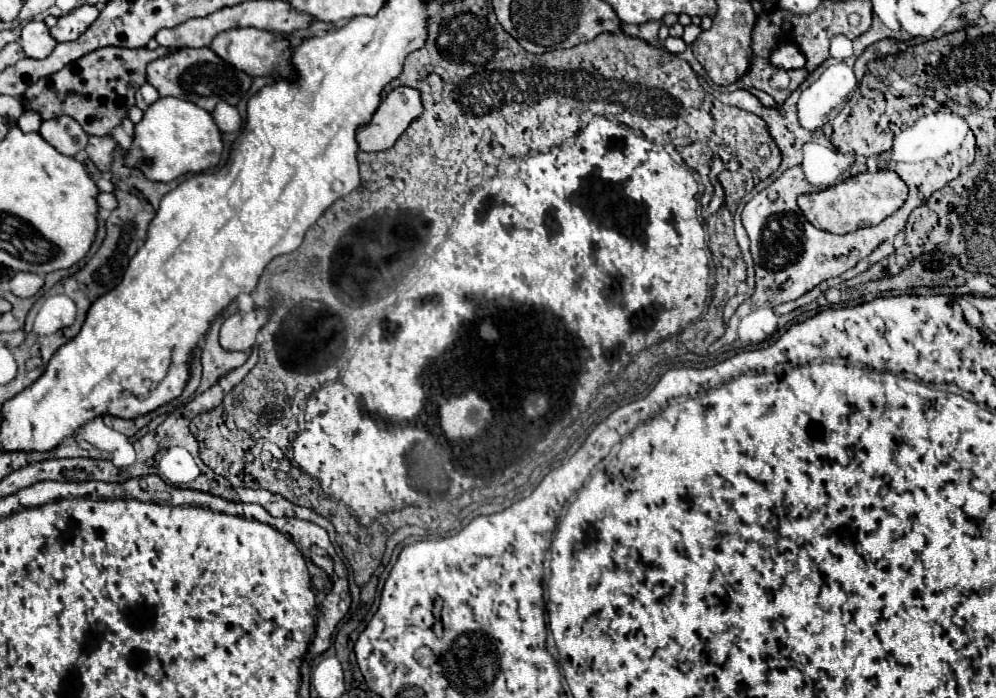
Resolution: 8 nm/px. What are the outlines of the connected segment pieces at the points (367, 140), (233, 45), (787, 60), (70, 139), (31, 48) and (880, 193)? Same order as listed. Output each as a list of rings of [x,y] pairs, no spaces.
[[[411,87],[393,89],[379,105],[371,121],[357,131],[361,151],[385,151],[423,111],[419,91]]]
[[[245,27],[245,29],[229,29],[225,33],[219,33],[213,37],[209,43],[209,49],[217,53],[223,61],[231,63],[239,71],[245,71],[251,77],[257,75],[277,75],[277,77],[289,77],[293,79],[293,69],[289,65],[289,55],[291,55],[291,45],[287,39],[275,41],[275,35],[269,31],[259,31],[255,27]]]
[[[783,25],[783,35],[785,37],[777,43],[777,47],[773,49],[773,53],[769,55],[769,63],[775,65],[777,69],[785,69],[785,71],[801,69],[807,63],[807,59],[801,53],[799,45],[789,37],[789,31],[791,31],[791,27]]]
[[[61,115],[57,119],[43,121],[39,135],[49,145],[53,145],[59,153],[69,155],[69,157],[77,155],[79,151],[83,151],[87,147],[87,133],[69,115]]]
[[[29,21],[21,29],[21,47],[27,57],[43,59],[55,49],[57,41],[49,35],[49,27],[43,21]]]
[[[877,171],[877,173],[859,173],[819,193],[801,195],[797,199],[797,205],[807,217],[807,221],[817,229],[843,235],[857,231],[861,227],[873,227],[881,223],[885,217],[893,215],[905,203],[905,199],[907,199],[907,185],[901,181],[901,177],[893,171]]]

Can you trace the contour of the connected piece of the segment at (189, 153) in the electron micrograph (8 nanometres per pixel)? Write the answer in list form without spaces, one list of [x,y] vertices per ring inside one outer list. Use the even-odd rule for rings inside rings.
[[[177,97],[157,99],[143,111],[143,119],[135,125],[131,147],[125,151],[125,167],[141,171],[149,181],[173,181],[185,173],[201,173],[215,167],[221,159],[221,131],[213,123],[211,113]]]

